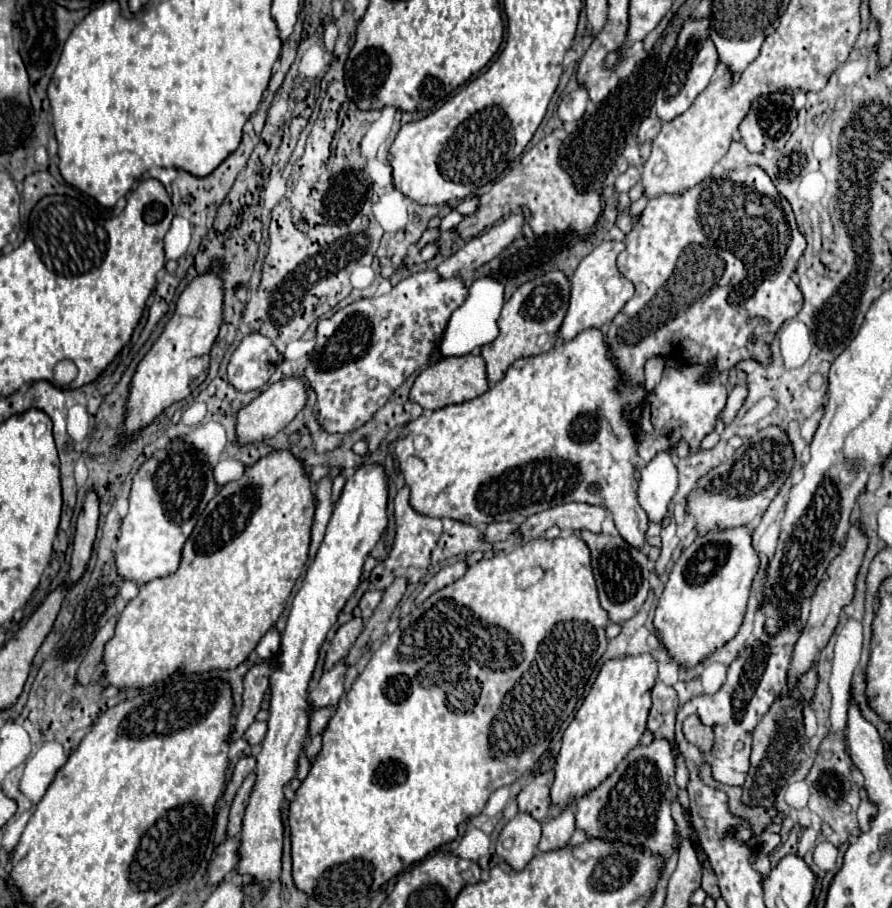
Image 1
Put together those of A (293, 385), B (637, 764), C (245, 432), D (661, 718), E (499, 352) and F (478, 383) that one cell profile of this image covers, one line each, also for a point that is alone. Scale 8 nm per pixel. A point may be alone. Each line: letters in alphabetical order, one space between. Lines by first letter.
A C
B
D
E
F

